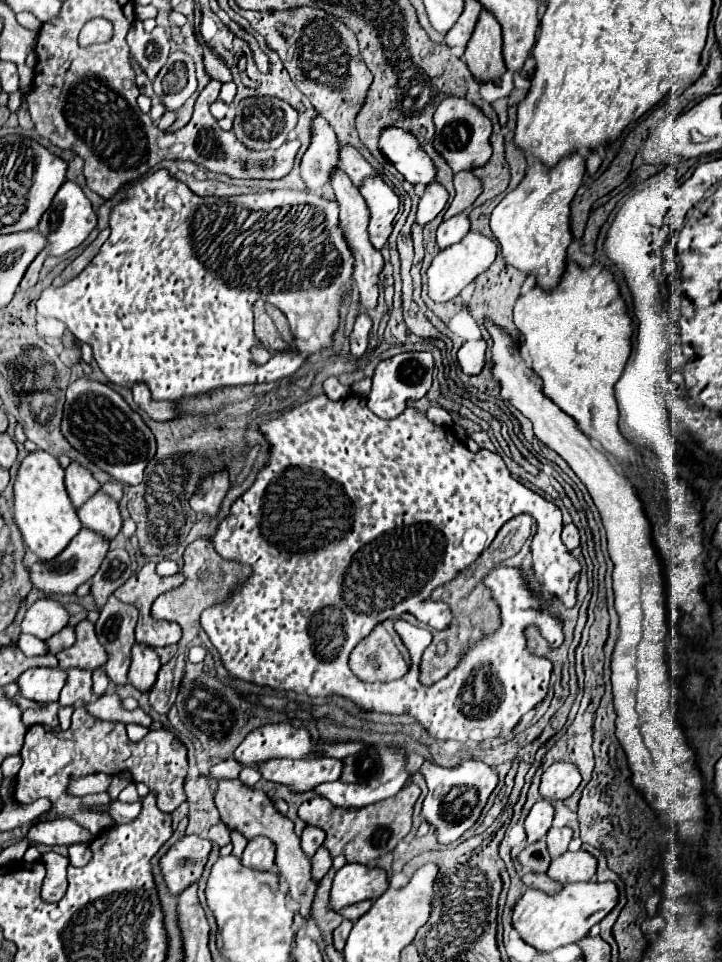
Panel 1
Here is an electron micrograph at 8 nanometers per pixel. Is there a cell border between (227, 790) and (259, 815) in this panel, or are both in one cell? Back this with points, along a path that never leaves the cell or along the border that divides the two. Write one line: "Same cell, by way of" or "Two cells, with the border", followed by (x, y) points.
Same cell, by way of (243, 801)

